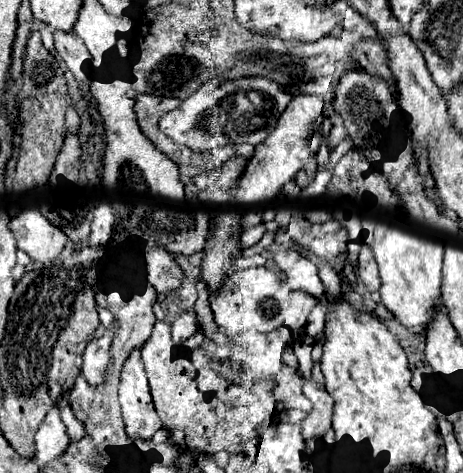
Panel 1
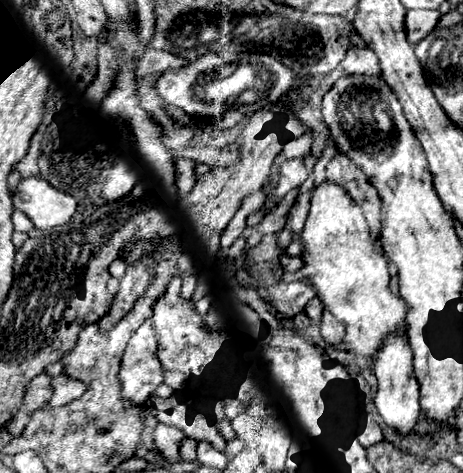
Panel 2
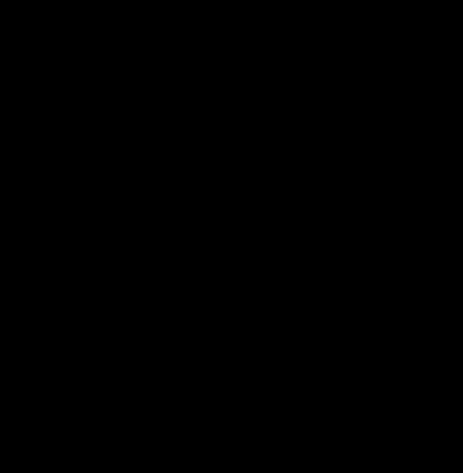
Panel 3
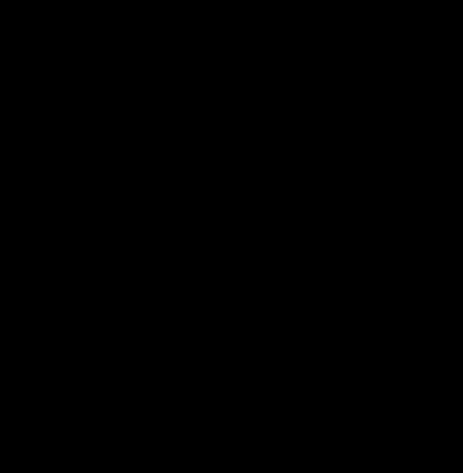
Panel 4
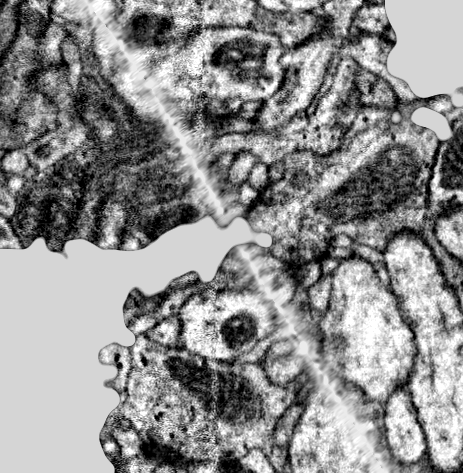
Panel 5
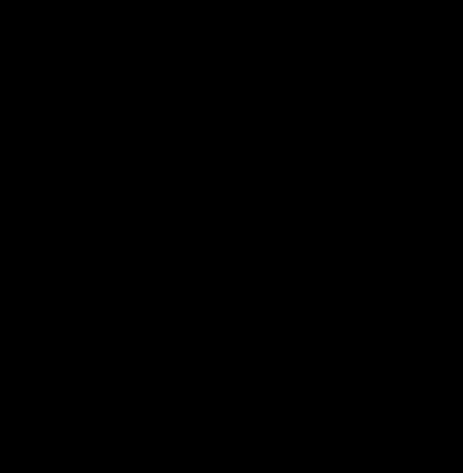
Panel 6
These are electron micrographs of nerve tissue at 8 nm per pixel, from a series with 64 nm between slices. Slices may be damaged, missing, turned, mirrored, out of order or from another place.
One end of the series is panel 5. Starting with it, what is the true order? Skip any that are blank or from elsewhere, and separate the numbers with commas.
5, 1, 2

